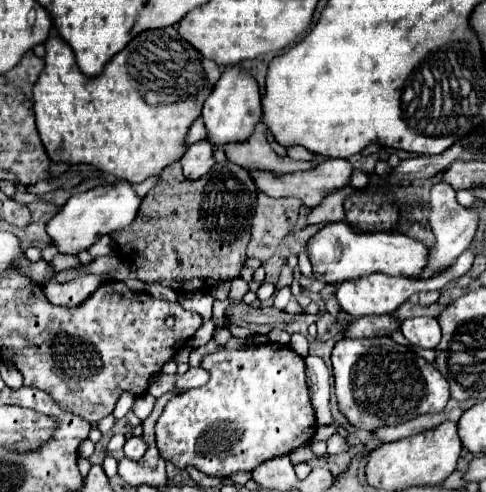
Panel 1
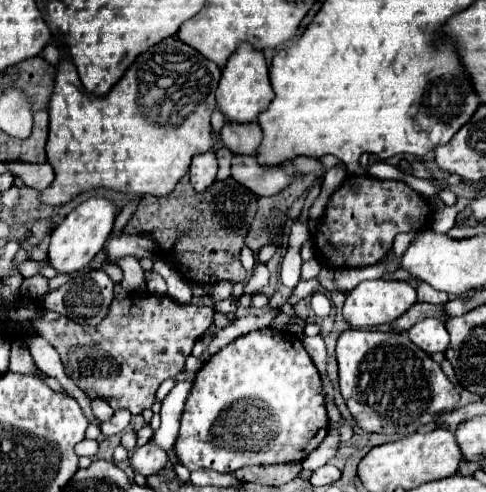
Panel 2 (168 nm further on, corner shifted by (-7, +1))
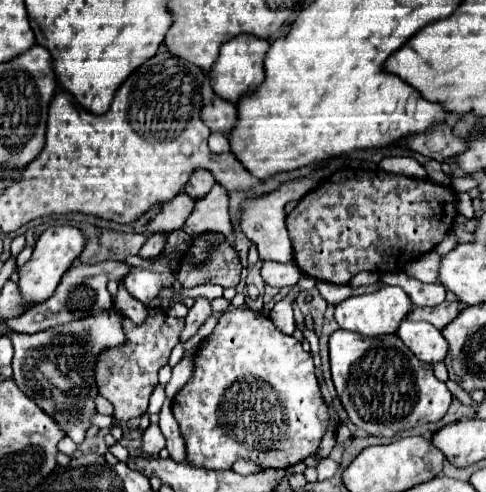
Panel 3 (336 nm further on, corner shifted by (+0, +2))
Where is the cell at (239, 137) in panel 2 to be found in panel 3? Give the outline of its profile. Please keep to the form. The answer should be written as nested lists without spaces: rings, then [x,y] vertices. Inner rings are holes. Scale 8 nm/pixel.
[[[214,98],[210,106],[202,106],[202,120],[212,132],[230,134],[238,122],[238,110],[234,104]]]

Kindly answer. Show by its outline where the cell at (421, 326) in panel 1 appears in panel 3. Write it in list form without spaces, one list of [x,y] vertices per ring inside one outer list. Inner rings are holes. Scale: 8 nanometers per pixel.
[[[404,320],[396,334],[422,362],[428,362],[428,364],[440,362],[448,352],[448,342],[440,334],[440,330],[430,322]]]

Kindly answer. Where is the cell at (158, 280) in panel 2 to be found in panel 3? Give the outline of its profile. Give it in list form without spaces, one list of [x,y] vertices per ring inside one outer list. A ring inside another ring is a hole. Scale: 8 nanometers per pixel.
[[[108,260],[108,262],[98,262],[98,264],[76,264],[62,276],[58,288],[54,290],[54,294],[48,300],[30,306],[20,318],[8,320],[6,324],[14,332],[34,334],[38,330],[48,330],[58,324],[68,324],[68,322],[80,320],[80,318],[102,314],[112,308],[112,296],[106,290],[108,280],[122,280],[128,272],[130,272],[130,264],[126,264],[126,262]]]

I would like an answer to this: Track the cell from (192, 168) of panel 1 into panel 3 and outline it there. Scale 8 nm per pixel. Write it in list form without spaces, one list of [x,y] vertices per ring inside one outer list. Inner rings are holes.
[[[194,170],[188,184],[184,186],[184,192],[190,194],[194,200],[198,200],[210,192],[212,184],[214,184],[214,176],[208,170]]]

